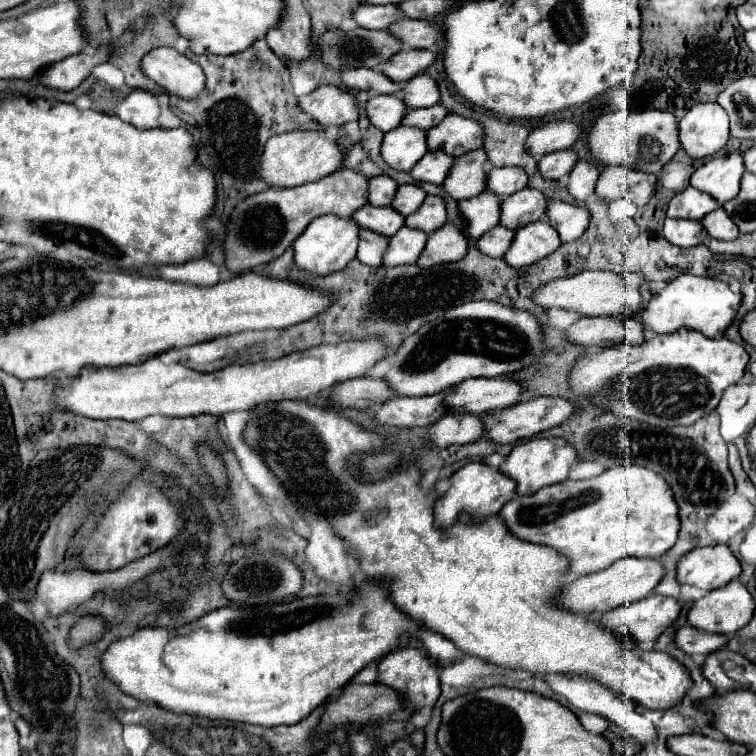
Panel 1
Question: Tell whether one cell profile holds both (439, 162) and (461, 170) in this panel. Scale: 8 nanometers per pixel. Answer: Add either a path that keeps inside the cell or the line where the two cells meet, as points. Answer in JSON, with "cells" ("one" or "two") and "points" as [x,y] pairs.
{"cells":"two","points":[[441,186],[441,184],[444,182],[444,179],[446,178],[446,175],[448,174],[448,171],[452,168],[452,163],[454,162],[453,156]]}

